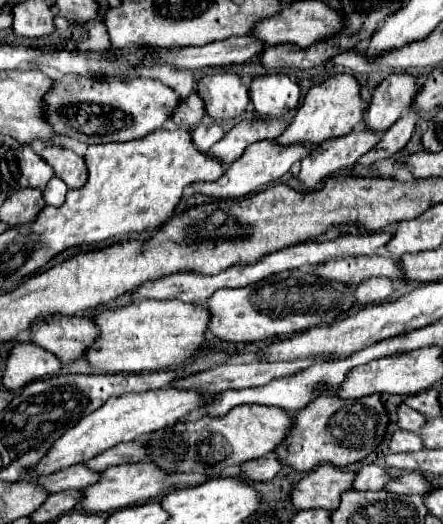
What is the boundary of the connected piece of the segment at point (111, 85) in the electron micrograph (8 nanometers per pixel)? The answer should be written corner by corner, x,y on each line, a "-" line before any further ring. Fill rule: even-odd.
66,76
56,80
46,98
48,122
52,128
62,136
92,144
144,138
160,130
180,102
182,96
160,80
140,78
132,80
132,84
120,84
120,80
88,80
88,76

